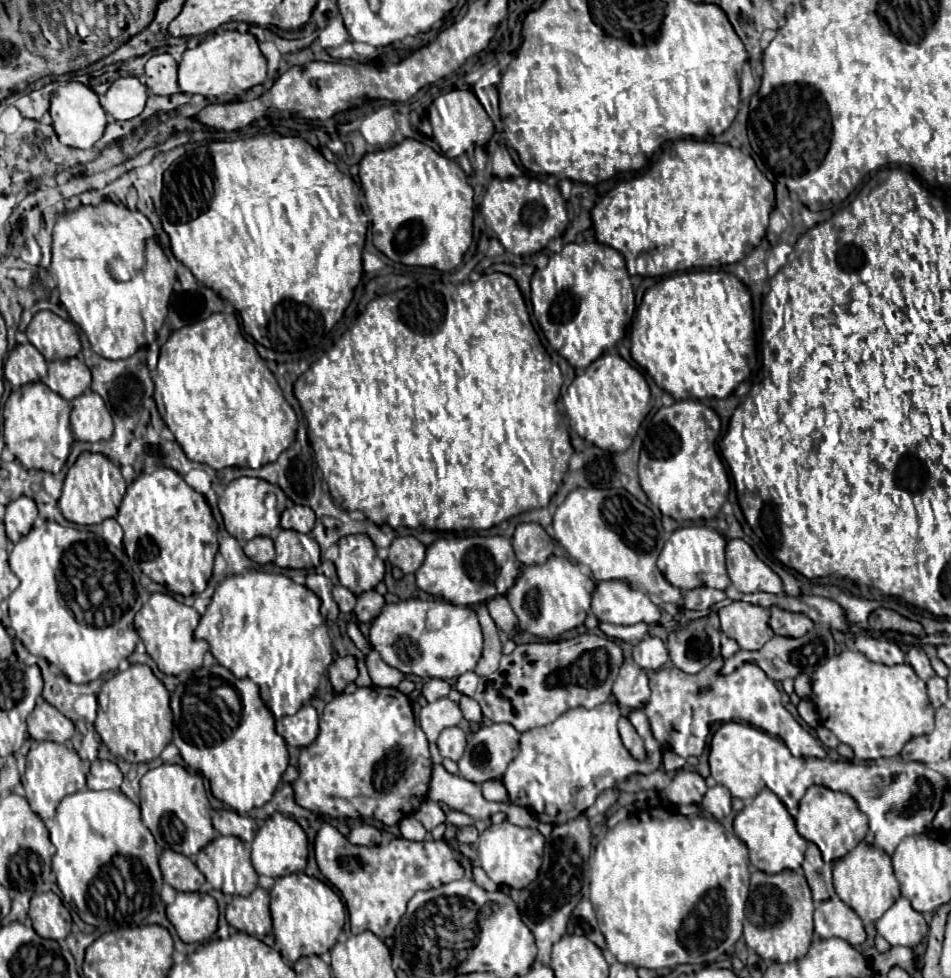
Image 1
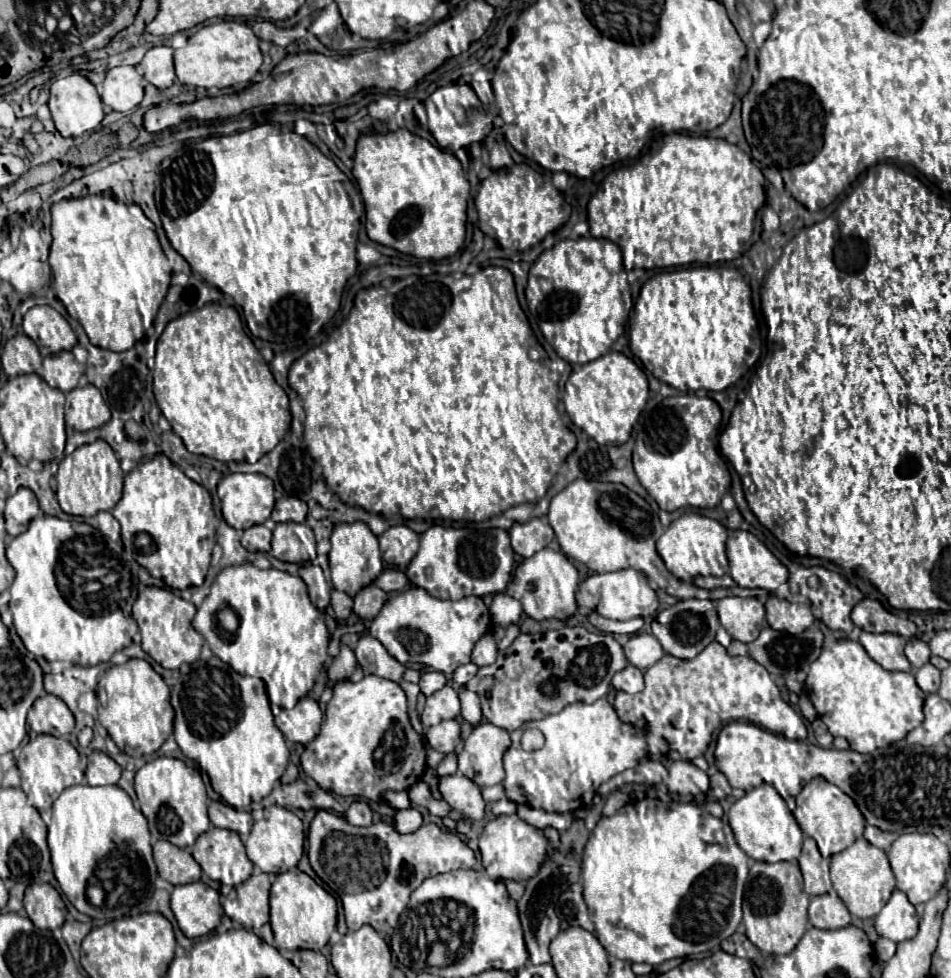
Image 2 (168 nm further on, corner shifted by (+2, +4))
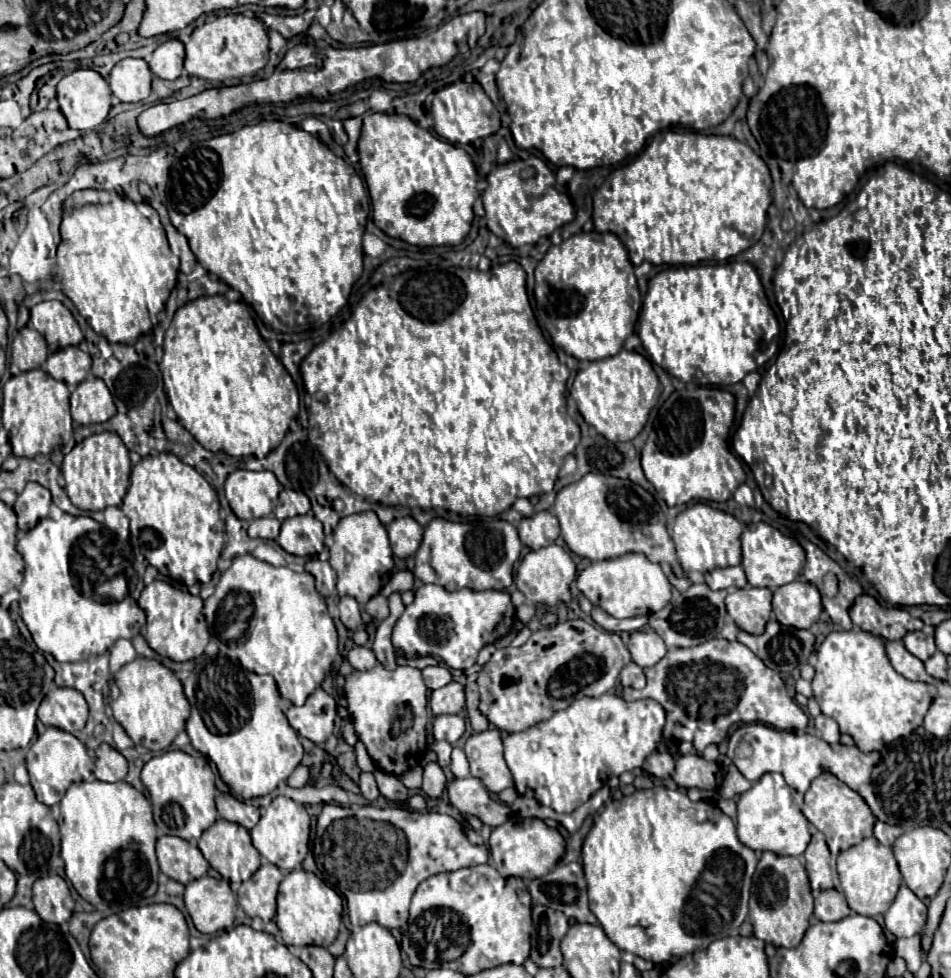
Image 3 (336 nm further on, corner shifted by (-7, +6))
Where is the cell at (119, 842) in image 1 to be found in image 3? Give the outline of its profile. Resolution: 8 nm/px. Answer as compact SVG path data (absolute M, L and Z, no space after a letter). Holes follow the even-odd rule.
M76 782L72 784L64 798L60 800L62 834L62 860L66 864L66 876L76 888L76 892L96 908L112 908L114 912L128 910L132 906L142 906L146 898L154 896L158 890L158 860L156 860L156 826L152 820L152 804L142 792L138 792L128 782Z

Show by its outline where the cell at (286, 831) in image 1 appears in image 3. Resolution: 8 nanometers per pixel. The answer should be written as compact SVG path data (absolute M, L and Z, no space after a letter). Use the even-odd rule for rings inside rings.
M278 796L272 800L272 804L264 810L260 822L250 832L254 848L274 866L280 870L294 870L302 864L302 860L308 854L308 838L310 838L310 816L302 804L296 804L294 800L286 796Z

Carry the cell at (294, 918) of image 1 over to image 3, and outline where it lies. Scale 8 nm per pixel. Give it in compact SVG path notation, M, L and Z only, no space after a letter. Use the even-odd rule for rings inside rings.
M294 870L284 876L278 889L276 924L286 946L322 946L328 948L342 927L342 898L334 888L312 872Z

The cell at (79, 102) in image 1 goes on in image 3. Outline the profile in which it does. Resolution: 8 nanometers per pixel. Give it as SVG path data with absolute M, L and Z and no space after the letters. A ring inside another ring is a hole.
M74 70L58 82L60 110L74 130L94 130L110 112L110 86L96 70Z

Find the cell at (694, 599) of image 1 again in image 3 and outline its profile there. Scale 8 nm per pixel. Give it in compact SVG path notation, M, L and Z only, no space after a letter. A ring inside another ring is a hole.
M730 566L730 568L716 568L706 572L706 584L712 590L730 590L730 588L744 588L746 576L742 566Z

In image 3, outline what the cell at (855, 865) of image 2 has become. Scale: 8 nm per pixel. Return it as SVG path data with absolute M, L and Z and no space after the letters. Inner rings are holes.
M874 836L864 838L860 844L840 852L838 856L838 876L840 876L840 884L848 906L862 916L878 916L884 914L890 904L896 898L896 892L902 884L902 874L898 870L896 858L892 854L890 846L880 844Z

